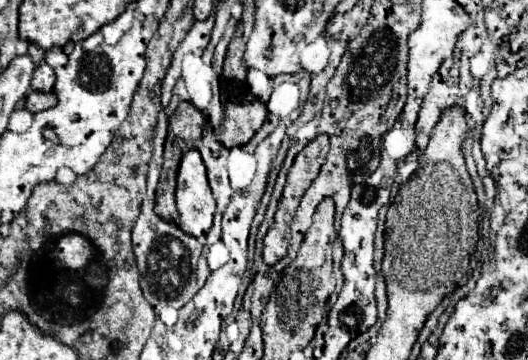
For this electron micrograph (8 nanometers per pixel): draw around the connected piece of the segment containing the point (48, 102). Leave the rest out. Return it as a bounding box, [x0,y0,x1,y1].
[25,92,57,112]

